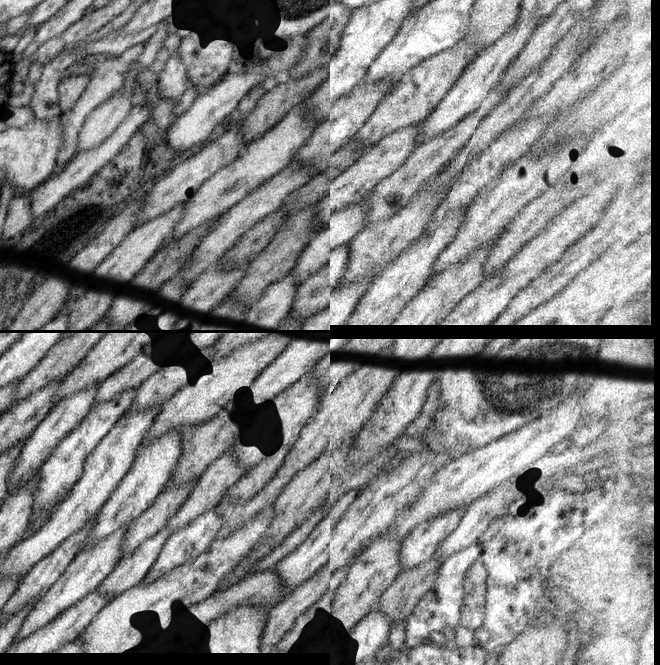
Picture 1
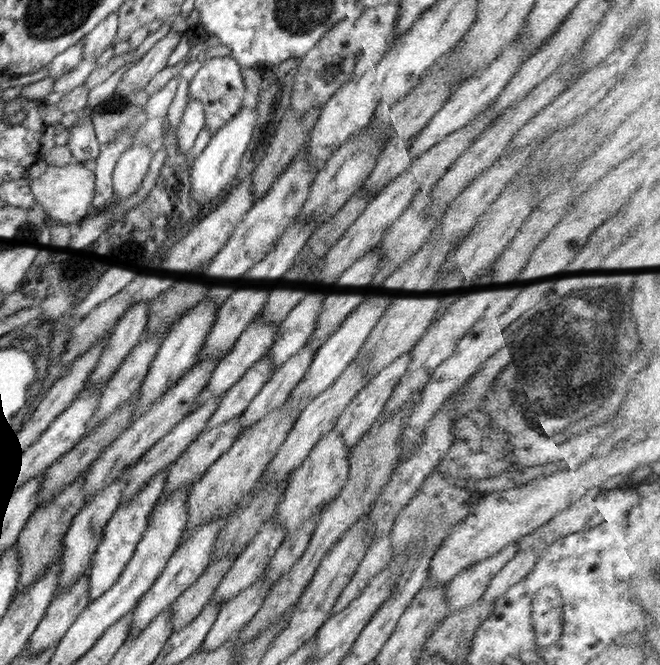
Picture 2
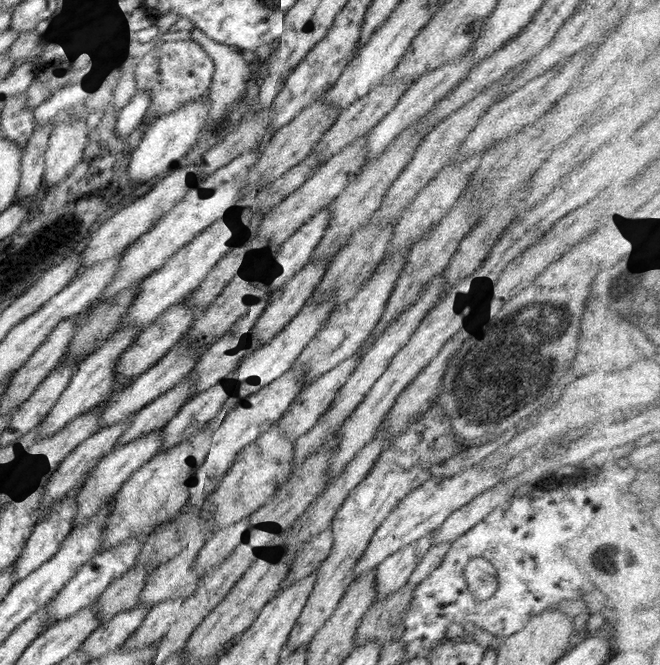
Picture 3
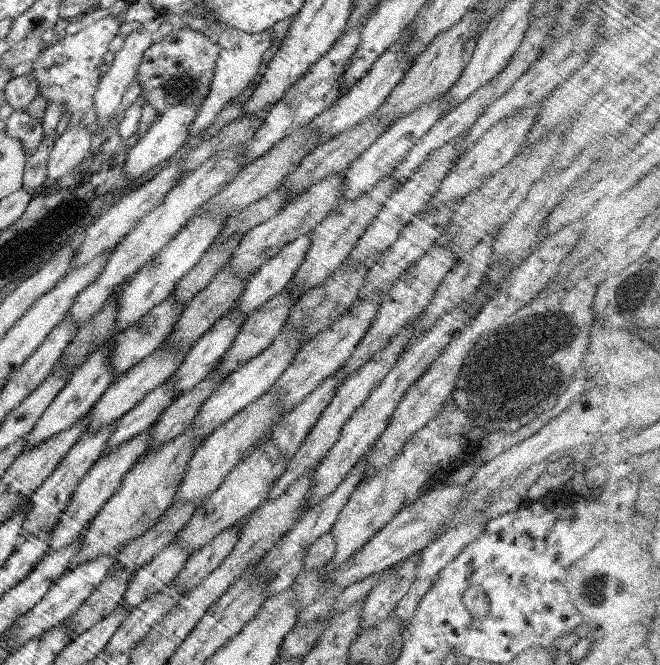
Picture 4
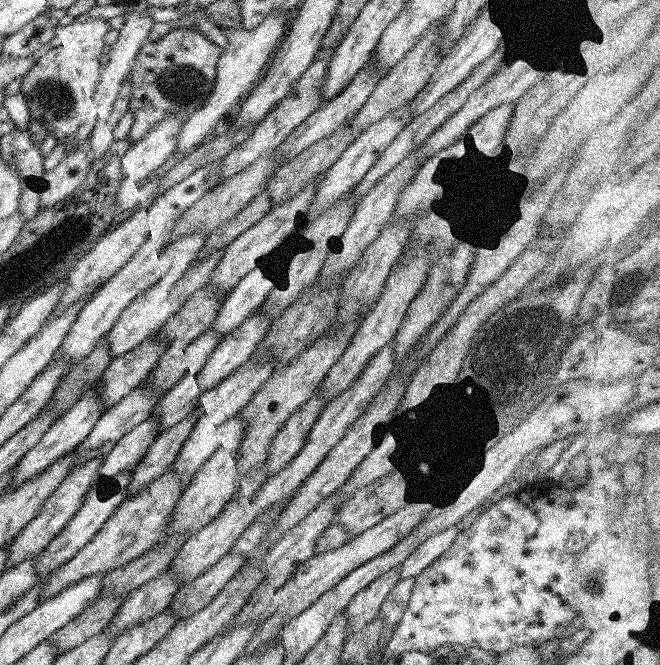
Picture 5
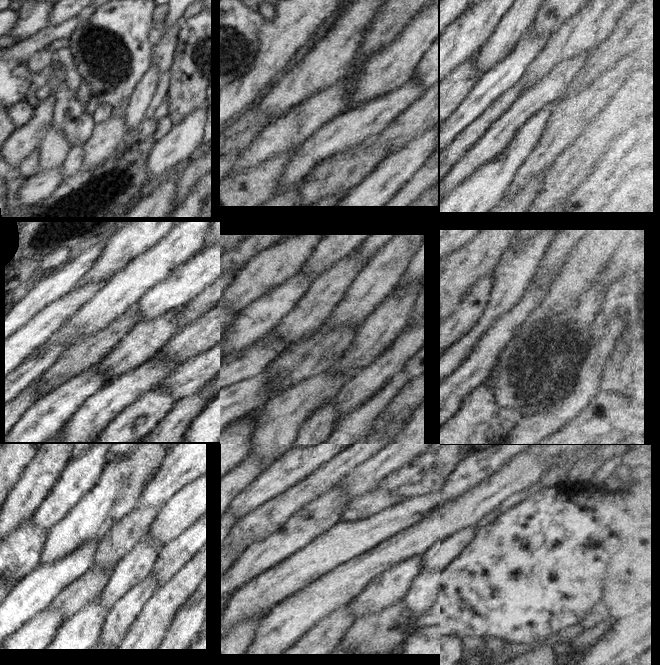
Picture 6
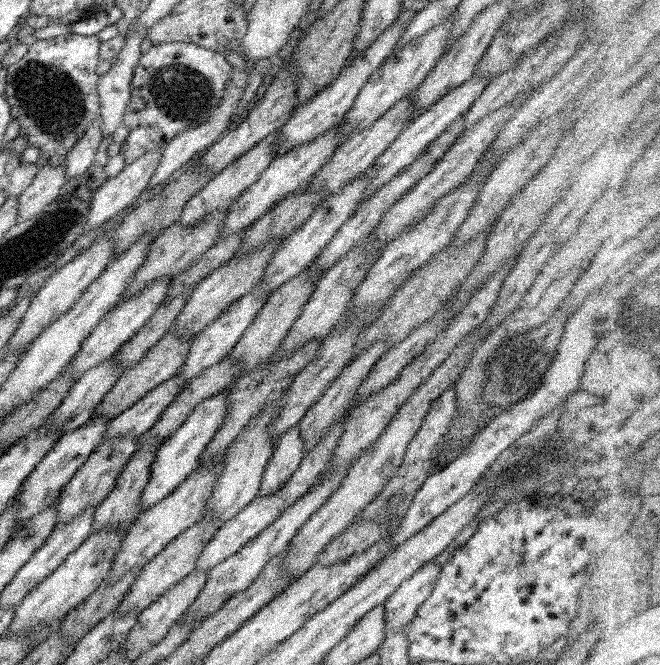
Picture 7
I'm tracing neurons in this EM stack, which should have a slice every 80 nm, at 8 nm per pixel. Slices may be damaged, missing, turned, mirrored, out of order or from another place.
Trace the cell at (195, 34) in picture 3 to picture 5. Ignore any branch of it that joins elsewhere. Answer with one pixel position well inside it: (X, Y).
(249, 53)

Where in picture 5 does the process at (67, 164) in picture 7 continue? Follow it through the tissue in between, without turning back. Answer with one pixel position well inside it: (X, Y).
(137, 28)

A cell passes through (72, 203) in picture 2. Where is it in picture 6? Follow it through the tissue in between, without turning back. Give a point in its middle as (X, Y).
(53, 150)

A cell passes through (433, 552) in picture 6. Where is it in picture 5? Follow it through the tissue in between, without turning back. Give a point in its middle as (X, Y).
(433, 547)

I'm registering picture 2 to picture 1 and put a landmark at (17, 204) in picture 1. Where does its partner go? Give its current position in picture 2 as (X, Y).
(66, 230)

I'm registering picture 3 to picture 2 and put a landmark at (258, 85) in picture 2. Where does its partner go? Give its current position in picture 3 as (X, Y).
(228, 65)

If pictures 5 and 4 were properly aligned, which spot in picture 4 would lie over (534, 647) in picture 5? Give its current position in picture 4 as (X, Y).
(538, 657)

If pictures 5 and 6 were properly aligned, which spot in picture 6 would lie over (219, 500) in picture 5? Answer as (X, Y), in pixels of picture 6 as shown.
(241, 446)

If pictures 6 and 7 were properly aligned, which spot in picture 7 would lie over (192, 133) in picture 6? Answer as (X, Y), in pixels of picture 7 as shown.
(154, 161)

